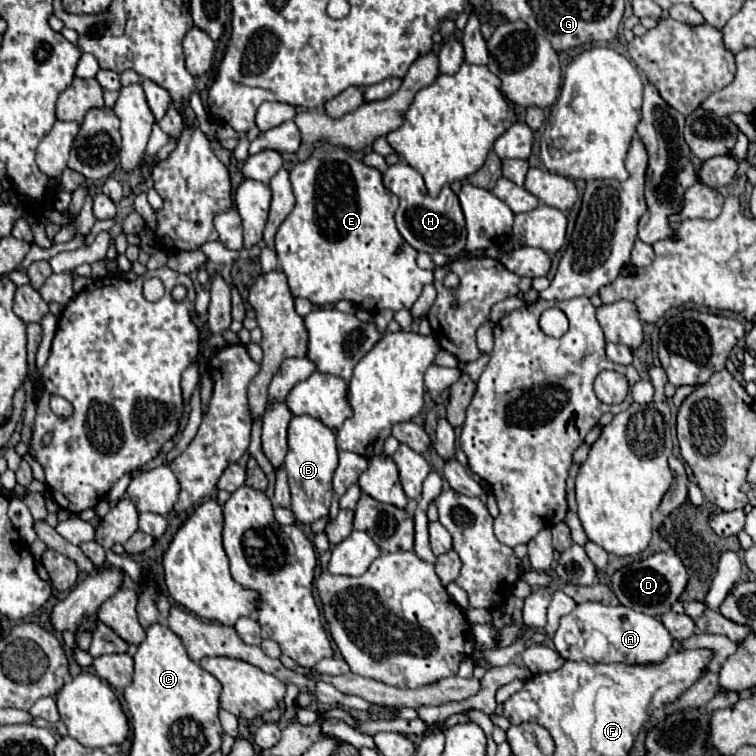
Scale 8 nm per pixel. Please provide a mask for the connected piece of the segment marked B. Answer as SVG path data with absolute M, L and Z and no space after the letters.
M292 416L288 426L288 454L284 460L290 492L292 492L292 512L296 520L304 524L312 524L314 520L328 514L334 490L332 490L332 474L338 466L338 446L336 434L326 428L320 420L310 416Z

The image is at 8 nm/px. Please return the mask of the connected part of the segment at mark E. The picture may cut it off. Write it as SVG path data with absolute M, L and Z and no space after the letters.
M322 144L310 154L310 158L298 162L290 170L290 182L296 196L296 206L276 232L276 254L284 274L288 276L288 286L294 298L302 296L318 306L350 300L358 308L364 308L372 314L380 312L382 308L396 312L410 308L420 296L422 288L432 284L434 272L418 268L418 252L406 244L394 224L398 198L384 188L382 174L376 168L352 158L340 146Z

